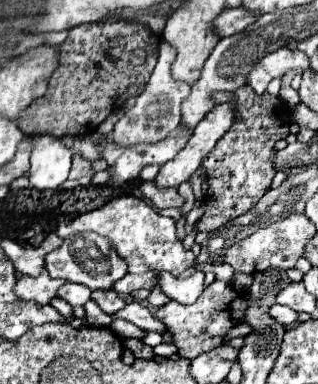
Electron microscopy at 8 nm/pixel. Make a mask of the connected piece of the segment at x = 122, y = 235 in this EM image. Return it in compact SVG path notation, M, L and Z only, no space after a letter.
M126 194L126 196L112 198L110 202L102 204L100 208L96 208L92 212L80 214L72 222L60 224L58 226L58 236L60 238L70 238L74 234L92 230L92 232L98 232L98 234L104 234L106 238L110 238L118 256L128 264L130 274L142 274L142 272L154 270L156 274L170 272L170 274L178 276L184 270L192 268L196 256L192 254L192 250L186 250L186 248L178 246L180 244L178 238L172 240L172 242L166 240L166 220L162 220L162 218L164 216L158 216L156 210L150 204L146 204L142 198Z

